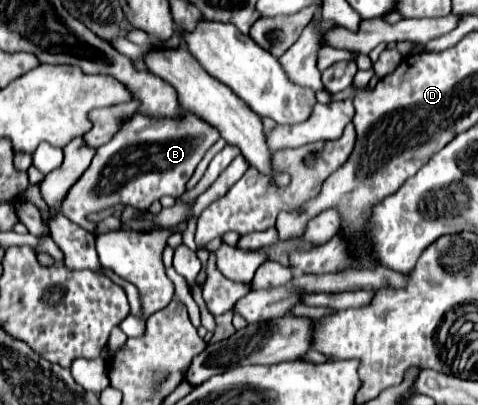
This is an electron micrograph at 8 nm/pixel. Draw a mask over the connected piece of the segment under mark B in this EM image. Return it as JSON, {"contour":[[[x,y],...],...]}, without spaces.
{"contour":[[[186,112],[180,122],[134,116],[108,144],[96,150],[90,168],[70,188],[66,200],[62,202],[62,214],[72,222],[82,224],[88,214],[100,212],[118,202],[148,210],[152,202],[166,194],[180,198],[194,168],[218,138],[220,134],[216,128],[208,126],[190,112]]]}

